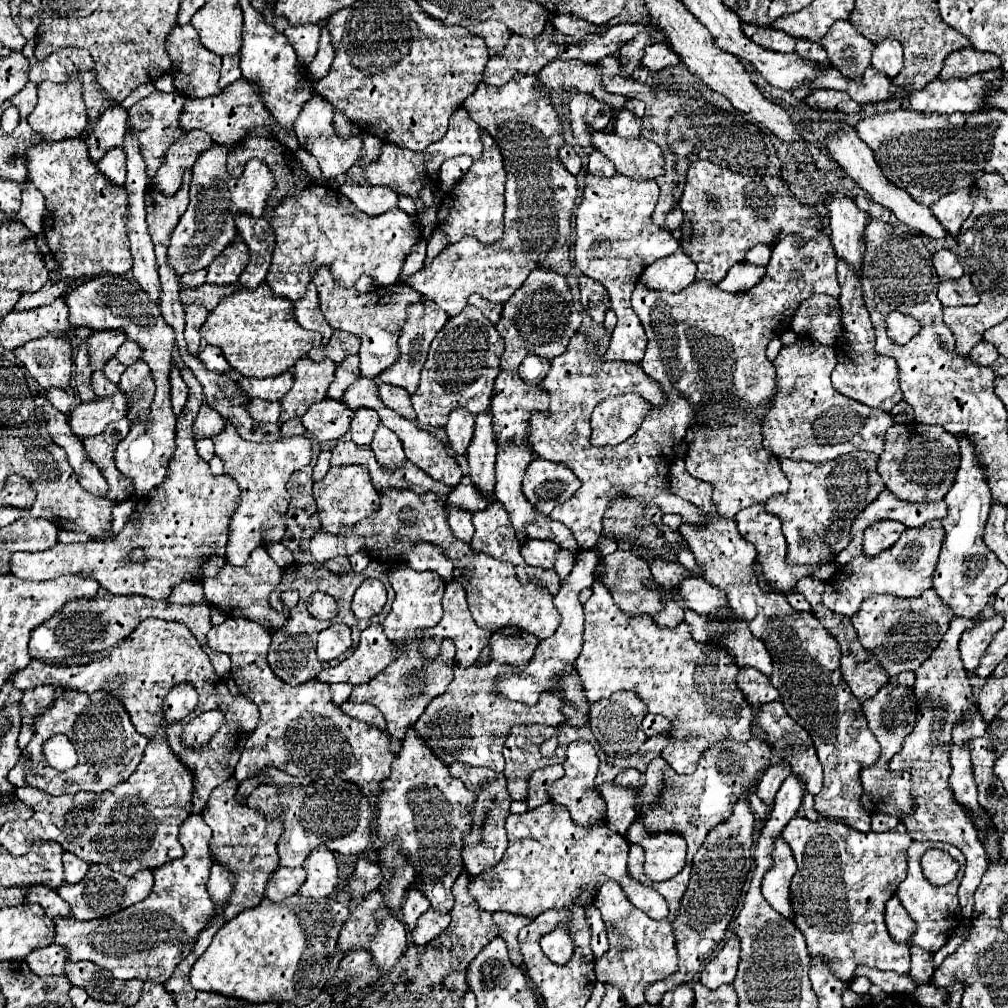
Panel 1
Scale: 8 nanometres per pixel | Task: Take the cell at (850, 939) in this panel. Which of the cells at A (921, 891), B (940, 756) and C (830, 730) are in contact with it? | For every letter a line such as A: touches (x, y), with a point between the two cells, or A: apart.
A: touches (906, 867)
B: touches (906, 830)
C: touches (845, 824)

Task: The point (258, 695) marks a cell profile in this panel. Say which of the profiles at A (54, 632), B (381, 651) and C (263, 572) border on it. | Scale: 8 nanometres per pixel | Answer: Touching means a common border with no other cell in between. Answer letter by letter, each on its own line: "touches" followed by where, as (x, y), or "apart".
A: touches (218, 650)
B: touches (322, 682)
C: touches (251, 620)

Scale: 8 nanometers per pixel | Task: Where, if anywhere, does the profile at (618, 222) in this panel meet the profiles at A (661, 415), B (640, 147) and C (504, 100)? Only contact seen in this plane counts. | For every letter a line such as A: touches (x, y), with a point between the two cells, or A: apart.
A: touches (619, 360)
B: touches (634, 178)
C: touches (571, 247)

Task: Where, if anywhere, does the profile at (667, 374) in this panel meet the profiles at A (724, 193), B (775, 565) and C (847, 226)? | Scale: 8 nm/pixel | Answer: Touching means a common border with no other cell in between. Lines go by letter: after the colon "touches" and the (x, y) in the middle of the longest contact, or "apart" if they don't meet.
A: touches (798, 239)
B: touches (748, 506)
C: touches (833, 247)

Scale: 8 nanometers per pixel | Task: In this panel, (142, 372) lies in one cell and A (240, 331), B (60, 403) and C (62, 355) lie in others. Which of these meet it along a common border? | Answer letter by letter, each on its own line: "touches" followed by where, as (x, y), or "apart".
A: apart
B: apart
C: apart

